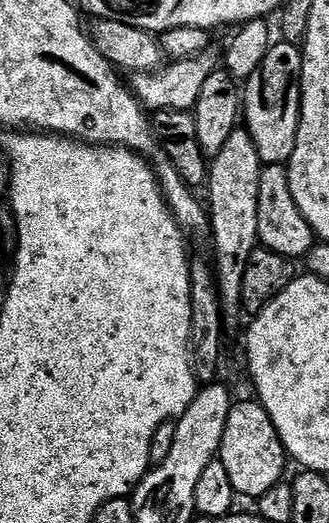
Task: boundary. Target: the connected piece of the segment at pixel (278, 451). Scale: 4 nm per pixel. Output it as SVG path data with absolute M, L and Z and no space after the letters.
M258 401L252 403L232 402L229 421L225 425L225 437L217 459L225 465L236 496L243 495L251 501L258 501L273 485L284 482L289 456L283 448L281 437L269 417L269 413Z

